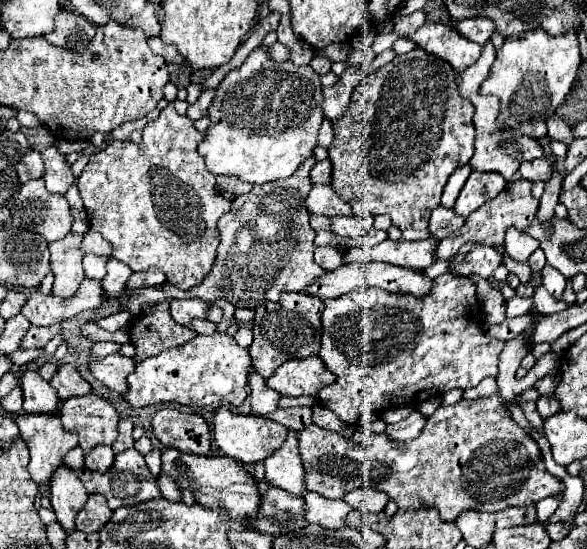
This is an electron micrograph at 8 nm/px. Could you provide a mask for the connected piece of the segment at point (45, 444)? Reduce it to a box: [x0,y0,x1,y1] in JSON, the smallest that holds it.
[17,405,77,489]

